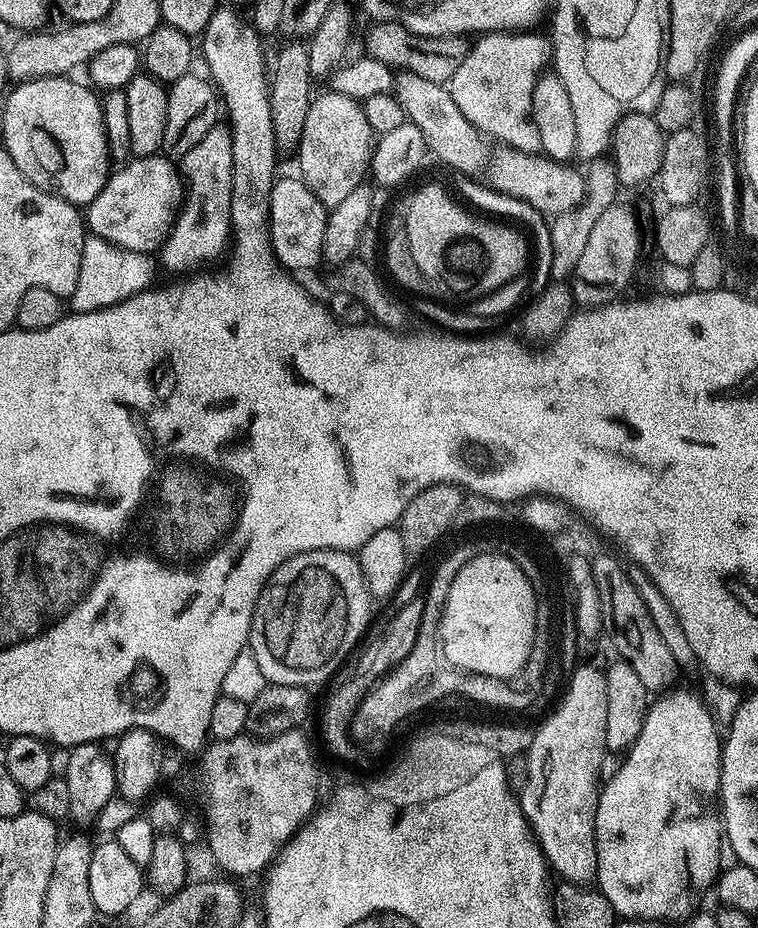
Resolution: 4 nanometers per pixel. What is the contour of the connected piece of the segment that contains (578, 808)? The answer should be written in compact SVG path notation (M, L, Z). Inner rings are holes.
M584 664L572 668L570 675L566 680L566 687L563 689L562 695L564 697L560 700L560 705L556 708L556 713L541 726L536 728L532 745L528 748L526 753L528 757L528 777L526 778L526 786L524 791L519 793L518 799L520 801L520 809L523 810L524 816L528 820L528 824L532 827L532 835L536 837L536 843L539 844L540 849L544 852L544 858L548 862L549 869L553 873L558 872L563 881L572 884L587 884L591 885L598 874L598 850L596 849L596 811L598 810L598 802L600 801L600 789L602 781L600 778L600 767L602 766L602 758L606 751L606 676L603 667L595 668L592 664Z

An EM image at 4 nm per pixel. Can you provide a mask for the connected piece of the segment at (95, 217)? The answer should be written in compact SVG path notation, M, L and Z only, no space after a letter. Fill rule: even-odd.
M137 156L117 167L102 186L98 198L86 206L87 231L119 248L155 253L172 229L185 191L181 173L169 157Z

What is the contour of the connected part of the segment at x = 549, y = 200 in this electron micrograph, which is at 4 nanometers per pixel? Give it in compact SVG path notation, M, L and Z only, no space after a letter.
M507 146L501 147L499 150L501 152L497 156L495 153L490 170L494 176L492 184L496 191L534 206L534 210L541 212L545 218L555 218L572 212L575 208L579 208L580 203L584 201L585 177L581 173L579 176L574 169L568 168L572 166L549 160L543 154L519 152L516 148Z

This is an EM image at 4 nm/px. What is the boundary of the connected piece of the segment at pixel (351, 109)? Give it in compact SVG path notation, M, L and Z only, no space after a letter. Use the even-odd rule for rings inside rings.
M329 90L313 95L306 110L306 122L298 141L300 172L303 182L311 192L331 210L343 202L350 190L365 183L374 147L374 134L366 122L364 105L346 94Z

